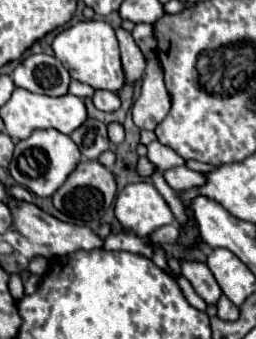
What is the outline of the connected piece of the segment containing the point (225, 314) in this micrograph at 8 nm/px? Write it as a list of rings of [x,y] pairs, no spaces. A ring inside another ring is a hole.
[[[224,295],[218,299],[216,307],[218,307],[218,317],[224,321],[236,321],[240,315],[238,307],[232,301],[228,301],[228,297],[224,297]]]

